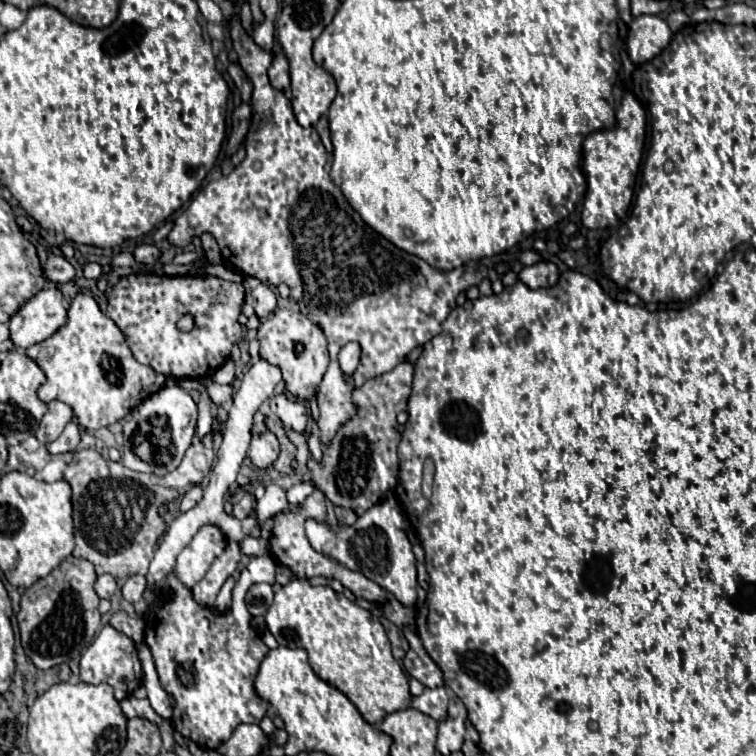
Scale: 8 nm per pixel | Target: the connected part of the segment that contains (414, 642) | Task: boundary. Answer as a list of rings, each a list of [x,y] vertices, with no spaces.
[[[404,631],[408,643],[410,643],[410,651],[404,657],[404,667],[406,671],[416,677],[420,683],[424,683],[426,687],[438,687],[444,685],[442,679],[442,671],[434,665],[434,661],[430,659],[430,655],[424,651],[420,637],[416,631]]]

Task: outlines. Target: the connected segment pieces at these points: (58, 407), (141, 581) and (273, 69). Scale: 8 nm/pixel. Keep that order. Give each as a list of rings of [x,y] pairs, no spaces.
[[[50,401],[48,413],[42,417],[36,437],[40,443],[52,443],[64,431],[66,423],[72,419],[72,409],[62,401]]]
[[[134,575],[134,577],[126,579],[126,583],[122,585],[122,597],[132,603],[138,602],[144,589],[146,589],[146,579],[142,575]]]
[[[278,53],[274,55],[272,59],[272,65],[268,69],[268,77],[270,77],[270,83],[274,89],[288,89],[290,87],[290,71],[288,71],[288,59],[284,57],[284,53]]]

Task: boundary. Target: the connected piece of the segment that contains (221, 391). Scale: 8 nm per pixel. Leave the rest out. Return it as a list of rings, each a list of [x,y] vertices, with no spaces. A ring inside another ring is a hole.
[[[210,383],[208,393],[210,393],[210,399],[212,399],[216,405],[222,405],[222,403],[226,403],[226,401],[232,399],[232,387],[230,387],[230,385]]]

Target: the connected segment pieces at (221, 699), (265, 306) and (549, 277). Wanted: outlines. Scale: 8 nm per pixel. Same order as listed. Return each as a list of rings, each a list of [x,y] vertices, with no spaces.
[[[268,555],[254,557],[248,565],[244,565],[240,569],[240,577],[234,587],[234,605],[225,614],[200,607],[192,599],[190,589],[186,589],[174,573],[170,573],[166,577],[166,583],[164,583],[166,599],[156,609],[156,619],[152,623],[152,629],[146,629],[144,639],[146,639],[146,643],[150,643],[148,647],[154,655],[156,671],[158,671],[164,691],[174,697],[172,725],[176,727],[178,733],[182,733],[182,737],[192,739],[194,743],[198,743],[204,749],[218,747],[220,743],[230,739],[232,731],[240,723],[260,723],[264,719],[264,715],[268,713],[268,703],[262,701],[258,697],[258,693],[254,691],[254,677],[256,677],[262,657],[268,653],[268,647],[264,645],[258,631],[252,627],[252,615],[248,608],[244,607],[242,599],[244,599],[248,587],[254,583],[270,583],[272,585],[274,583],[274,569],[276,569],[276,563]]]
[[[260,283],[256,289],[252,289],[252,297],[254,297],[254,311],[258,319],[266,319],[276,309],[276,295],[268,285]]]
[[[538,261],[530,267],[524,267],[520,271],[520,281],[526,283],[530,289],[542,289],[542,287],[554,287],[558,281],[558,267],[552,261]]]

